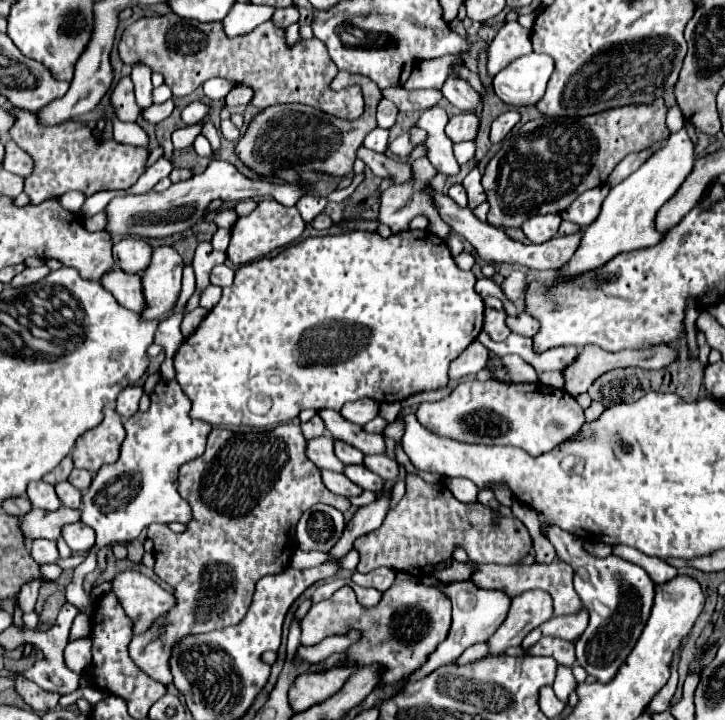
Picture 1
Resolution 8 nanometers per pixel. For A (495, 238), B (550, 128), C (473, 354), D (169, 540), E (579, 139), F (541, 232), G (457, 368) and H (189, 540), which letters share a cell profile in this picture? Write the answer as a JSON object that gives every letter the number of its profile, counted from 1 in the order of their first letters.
{"A":1,"B":2,"C":3,"D":4,"E":2,"F":5,"G":3,"H":4}

